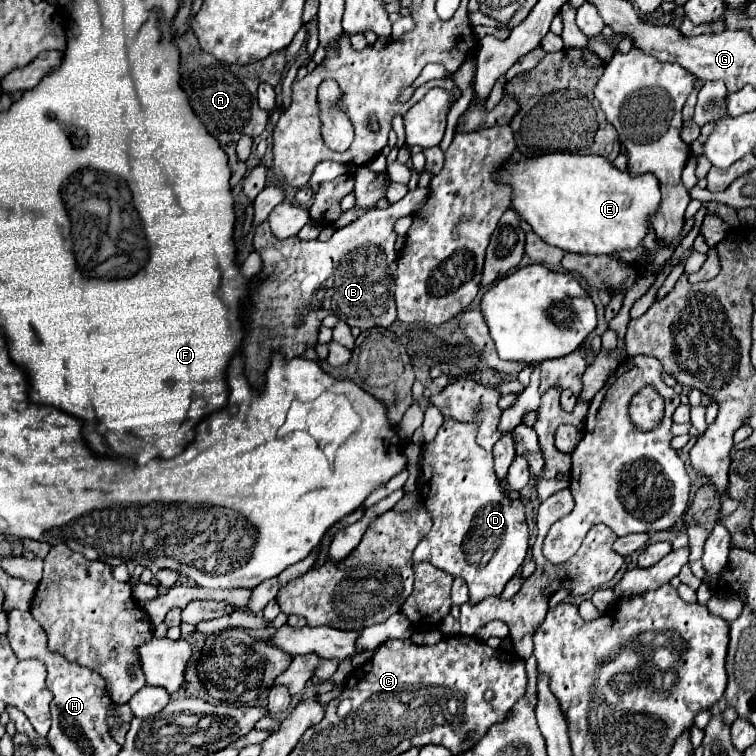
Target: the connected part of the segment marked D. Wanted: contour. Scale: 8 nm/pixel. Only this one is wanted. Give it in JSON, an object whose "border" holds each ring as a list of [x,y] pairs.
{"border":[[[445,418],[437,436],[429,444],[425,444],[419,492],[425,506],[433,514],[433,528],[413,552],[413,562],[429,562],[439,570],[463,578],[469,586],[469,602],[479,602],[485,596],[499,596],[503,586],[521,568],[529,548],[525,506],[521,500],[511,500],[503,494],[493,470],[493,456],[483,448],[477,448],[475,432],[477,424],[459,424],[453,418]]]}

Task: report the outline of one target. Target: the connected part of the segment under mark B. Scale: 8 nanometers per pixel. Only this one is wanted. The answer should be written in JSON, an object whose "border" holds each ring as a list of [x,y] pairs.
{"border":[[[417,187],[389,208],[373,208],[359,220],[337,228],[327,242],[303,242],[297,236],[279,240],[271,234],[267,222],[255,228],[253,246],[263,260],[263,268],[251,278],[243,304],[245,374],[255,388],[263,386],[271,350],[279,350],[285,358],[301,356],[309,344],[315,344],[317,328],[327,314],[335,314],[339,320],[361,330],[391,326],[397,318],[393,300],[397,270],[393,246],[397,232],[393,226],[399,218],[413,216],[428,196],[428,188]]]}

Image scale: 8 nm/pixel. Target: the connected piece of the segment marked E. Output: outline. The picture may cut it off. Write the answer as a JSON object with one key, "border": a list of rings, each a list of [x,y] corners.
{"border":[[[543,154],[535,158],[519,158],[499,172],[499,180],[513,188],[515,212],[533,228],[533,232],[547,244],[565,252],[593,254],[593,256],[617,256],[621,250],[633,250],[643,244],[645,234],[651,228],[651,218],[661,204],[659,180],[653,174],[633,176],[617,170],[601,156],[575,156],[575,154]]]}

